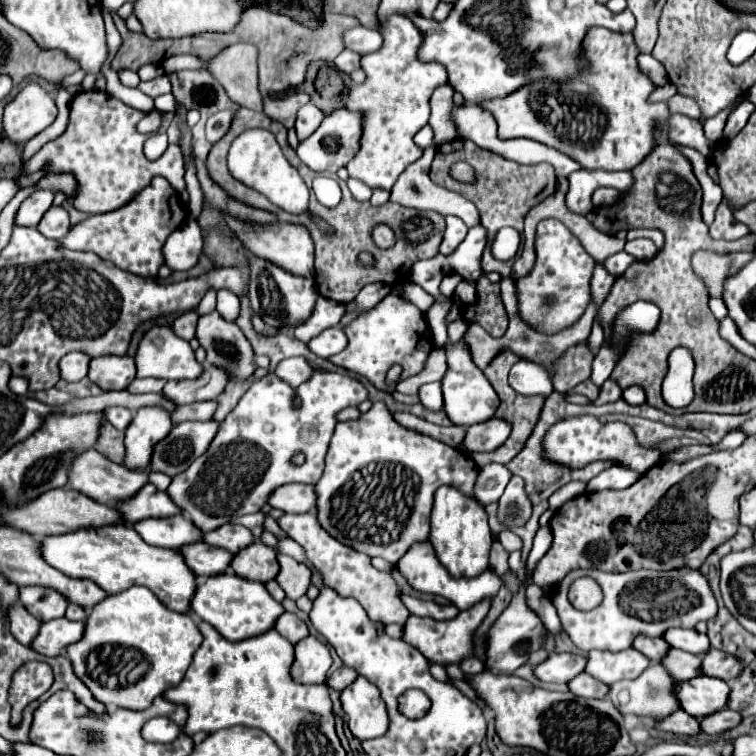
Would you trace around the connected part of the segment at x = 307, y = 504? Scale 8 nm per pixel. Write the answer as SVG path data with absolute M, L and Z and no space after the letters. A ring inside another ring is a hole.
M282 485L270 495L268 503L276 509L282 509L284 513L306 513L316 507L316 491L314 485Z

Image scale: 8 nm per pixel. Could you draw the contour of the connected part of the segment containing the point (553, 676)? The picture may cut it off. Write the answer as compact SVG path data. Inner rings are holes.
M552 653L544 663L534 667L534 673L540 681L546 683L568 683L572 677L584 673L586 655L574 653Z

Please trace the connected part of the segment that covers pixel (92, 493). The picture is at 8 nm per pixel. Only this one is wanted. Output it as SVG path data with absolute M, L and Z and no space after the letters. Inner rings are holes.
M94 449L82 453L76 459L76 463L74 463L72 471L70 471L70 485L72 485L72 489L82 491L84 495L88 495L94 501L100 501L104 505L112 505L112 503L120 503L120 501L132 499L140 491L140 487L144 487L146 483L148 483L148 473L146 471L128 471L122 465L116 465L116 463L104 459Z

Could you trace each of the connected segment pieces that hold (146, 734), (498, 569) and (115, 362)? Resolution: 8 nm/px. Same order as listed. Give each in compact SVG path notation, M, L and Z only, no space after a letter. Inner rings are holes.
M154 717L142 729L142 737L152 743L172 743L178 737L178 733L180 727L166 717Z
M498 541L492 543L492 555L490 555L490 571L498 577L502 577L504 573L510 571L508 567L508 553L500 547Z
M96 357L90 361L88 379L102 391L122 391L136 379L136 363L132 357Z

